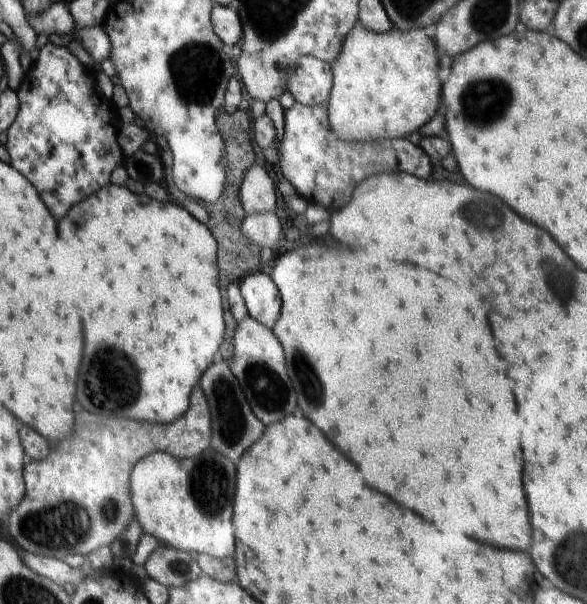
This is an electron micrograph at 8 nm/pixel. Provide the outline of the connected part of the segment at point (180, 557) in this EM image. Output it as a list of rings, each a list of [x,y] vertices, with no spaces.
[[[165,545],[157,546],[144,566],[149,577],[166,588],[180,588],[203,574],[195,555]]]

